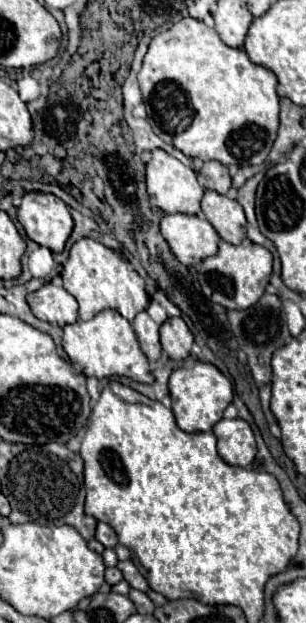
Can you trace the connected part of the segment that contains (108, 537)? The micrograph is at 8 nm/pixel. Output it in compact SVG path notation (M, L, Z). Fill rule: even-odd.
M99 523L99 525L97 525L95 539L101 541L105 547L115 547L115 545L117 545L117 533L115 533L113 527L109 527L107 523Z

